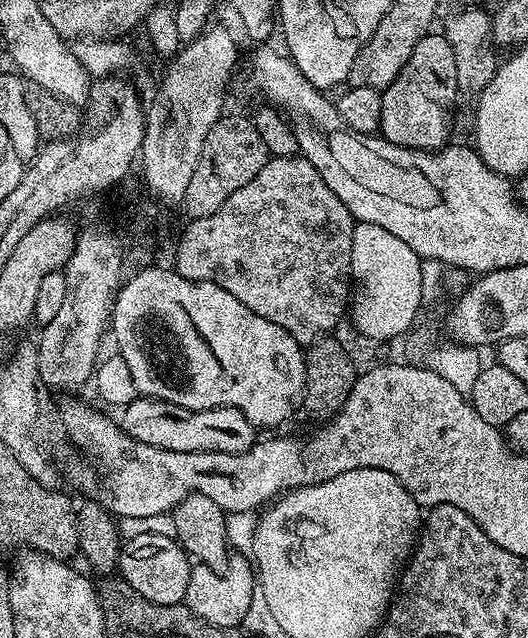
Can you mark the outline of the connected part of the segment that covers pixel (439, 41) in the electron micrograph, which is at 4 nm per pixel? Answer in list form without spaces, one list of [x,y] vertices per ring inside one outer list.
[[[441,32],[427,33],[416,51],[404,63],[400,75],[392,79],[388,88],[381,90],[382,106],[380,107],[380,136],[388,143],[409,149],[446,148],[450,137],[450,108],[454,100],[460,97],[456,79],[456,55]]]

